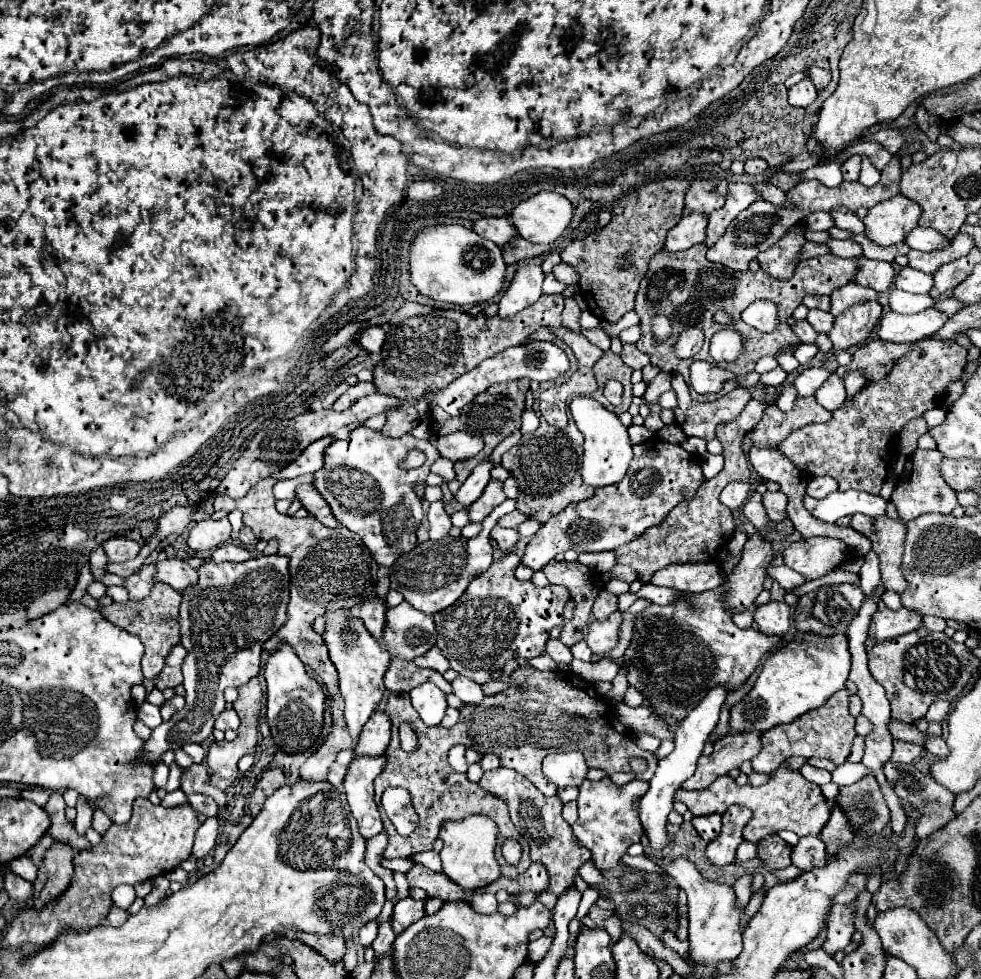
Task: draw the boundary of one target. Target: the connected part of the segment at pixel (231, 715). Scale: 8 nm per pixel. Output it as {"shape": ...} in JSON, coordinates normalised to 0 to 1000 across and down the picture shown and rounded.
{"shape":[[[228,724],[224,728],[224,732],[220,734],[220,745],[224,745],[224,747],[243,745],[243,741],[245,741],[245,734],[243,734],[243,730],[241,730],[239,724]]]}

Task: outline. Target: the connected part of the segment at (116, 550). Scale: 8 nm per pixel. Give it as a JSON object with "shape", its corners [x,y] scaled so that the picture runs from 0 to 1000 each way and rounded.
{"shape":[[[116,549],[116,551],[110,551],[106,557],[106,563],[108,563],[108,569],[112,575],[126,575],[130,571],[137,571],[143,563],[143,557],[135,551],[126,551],[126,549]]]}

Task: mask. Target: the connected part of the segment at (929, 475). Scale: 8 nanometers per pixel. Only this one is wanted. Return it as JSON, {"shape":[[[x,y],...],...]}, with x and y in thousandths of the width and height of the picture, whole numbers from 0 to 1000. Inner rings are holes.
{"shape":[[[934,459],[932,465],[924,471],[922,483],[919,483],[913,499],[909,502],[909,508],[907,508],[907,512],[913,518],[919,532],[930,532],[942,524],[966,526],[979,516],[975,510],[975,504],[970,502],[970,497],[966,497],[966,493],[962,493],[962,487],[958,485],[960,471],[962,471],[962,465],[958,465],[956,459],[954,461]]]}

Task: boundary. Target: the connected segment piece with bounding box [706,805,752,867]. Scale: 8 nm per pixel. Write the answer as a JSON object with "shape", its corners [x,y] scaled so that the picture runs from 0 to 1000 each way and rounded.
{"shape":[[[746,822],[738,830],[734,855],[728,857],[726,861],[722,861],[722,865],[720,865],[720,875],[726,884],[740,886],[750,879],[750,867],[758,859],[756,847],[765,835],[767,835],[767,828],[762,828],[762,824],[754,824],[754,822]]]}

